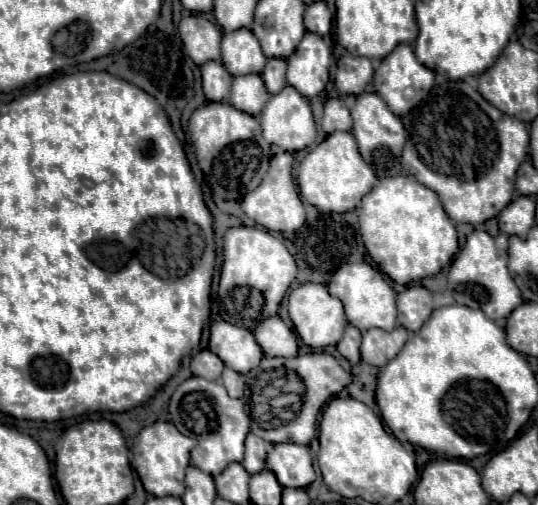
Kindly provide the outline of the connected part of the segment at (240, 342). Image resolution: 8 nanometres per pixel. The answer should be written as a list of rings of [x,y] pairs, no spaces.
[[[225,320],[211,324],[209,350],[217,354],[225,366],[237,370],[239,374],[247,374],[249,370],[257,368],[263,358],[263,350],[257,344],[253,332],[233,326]]]

